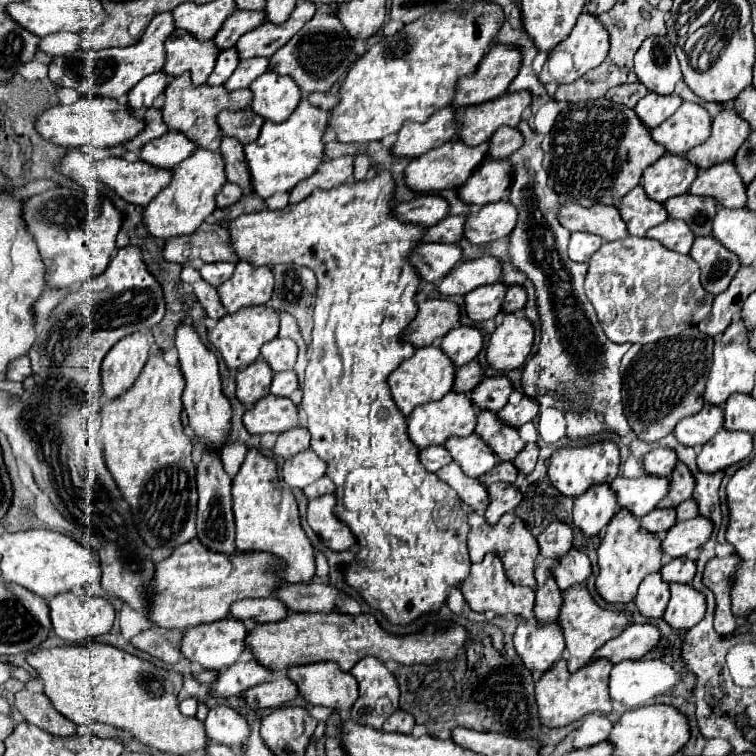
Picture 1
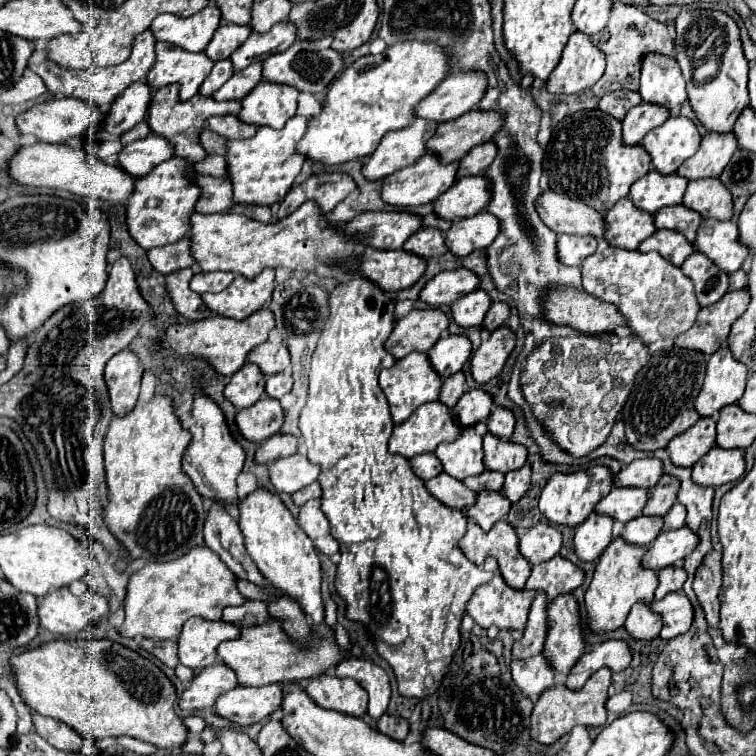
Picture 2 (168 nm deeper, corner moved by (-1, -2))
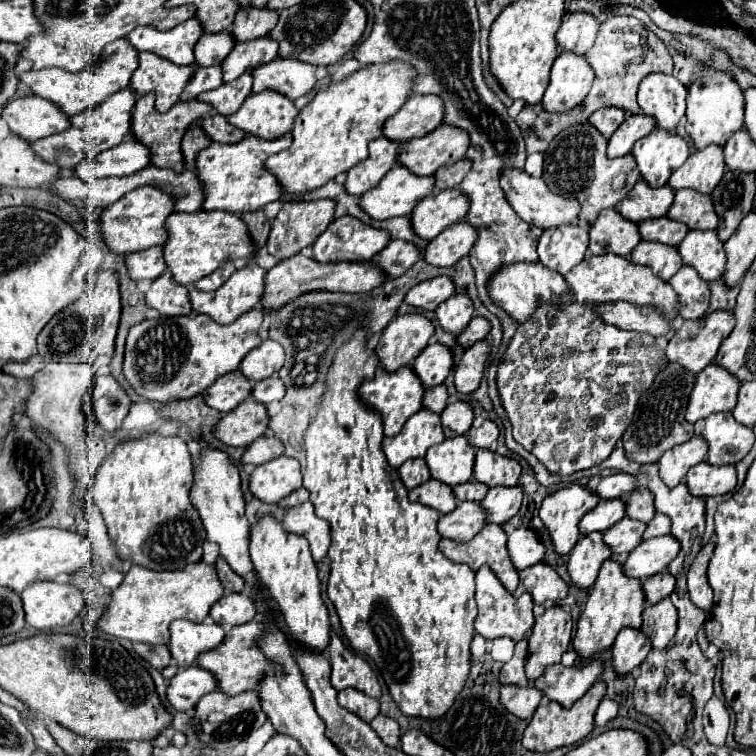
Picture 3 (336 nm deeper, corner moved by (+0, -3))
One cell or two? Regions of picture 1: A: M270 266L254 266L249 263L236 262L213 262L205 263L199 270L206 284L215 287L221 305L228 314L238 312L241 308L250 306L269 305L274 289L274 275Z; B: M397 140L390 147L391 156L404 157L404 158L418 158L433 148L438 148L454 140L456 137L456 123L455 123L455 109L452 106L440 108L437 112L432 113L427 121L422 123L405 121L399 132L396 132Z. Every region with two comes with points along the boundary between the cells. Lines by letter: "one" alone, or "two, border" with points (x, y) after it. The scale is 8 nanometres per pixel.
A: two, border (236, 263), (232, 275), (216, 289)
B: one

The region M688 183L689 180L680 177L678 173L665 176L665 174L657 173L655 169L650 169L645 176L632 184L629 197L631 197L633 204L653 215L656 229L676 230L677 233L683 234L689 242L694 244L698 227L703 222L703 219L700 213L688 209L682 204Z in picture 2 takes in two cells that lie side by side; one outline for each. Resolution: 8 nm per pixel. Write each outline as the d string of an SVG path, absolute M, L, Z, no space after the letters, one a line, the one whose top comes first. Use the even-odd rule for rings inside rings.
M650 169L645 176L642 176L642 178L632 184L632 187L630 187L629 197L631 197L632 203L637 207L644 211L648 211L651 215L655 215L655 212L660 210L660 208L681 204L688 183L689 180L687 180L687 178L680 177L680 174L678 173L668 174L665 176L665 174L657 173L655 169Z
M676 204L670 207L660 208L653 215L656 229L676 230L691 243L695 243L698 227L703 219L701 214L684 206Z

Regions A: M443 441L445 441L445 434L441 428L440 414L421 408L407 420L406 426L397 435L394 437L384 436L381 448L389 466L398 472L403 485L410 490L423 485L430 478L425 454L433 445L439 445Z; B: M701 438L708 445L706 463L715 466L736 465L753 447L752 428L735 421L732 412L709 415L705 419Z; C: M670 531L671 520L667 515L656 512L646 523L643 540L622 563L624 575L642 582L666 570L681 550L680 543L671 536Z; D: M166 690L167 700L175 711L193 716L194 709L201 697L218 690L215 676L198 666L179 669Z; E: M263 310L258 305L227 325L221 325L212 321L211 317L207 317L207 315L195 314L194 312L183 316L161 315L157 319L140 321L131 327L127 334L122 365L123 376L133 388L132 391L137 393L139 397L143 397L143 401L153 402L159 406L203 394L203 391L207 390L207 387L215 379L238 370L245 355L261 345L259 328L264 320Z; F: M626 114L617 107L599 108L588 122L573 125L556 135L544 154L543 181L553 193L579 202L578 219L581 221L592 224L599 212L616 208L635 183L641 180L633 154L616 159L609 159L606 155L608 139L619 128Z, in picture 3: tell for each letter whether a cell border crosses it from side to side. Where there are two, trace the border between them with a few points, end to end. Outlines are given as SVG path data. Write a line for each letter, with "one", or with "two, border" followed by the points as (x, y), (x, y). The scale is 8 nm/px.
A: two, border (424, 458), (409, 458), (395, 469)
B: one
C: two, border (670, 534), (653, 536), (643, 540)
D: one
E: one
F: two, border (588, 121), (597, 130), (607, 140)

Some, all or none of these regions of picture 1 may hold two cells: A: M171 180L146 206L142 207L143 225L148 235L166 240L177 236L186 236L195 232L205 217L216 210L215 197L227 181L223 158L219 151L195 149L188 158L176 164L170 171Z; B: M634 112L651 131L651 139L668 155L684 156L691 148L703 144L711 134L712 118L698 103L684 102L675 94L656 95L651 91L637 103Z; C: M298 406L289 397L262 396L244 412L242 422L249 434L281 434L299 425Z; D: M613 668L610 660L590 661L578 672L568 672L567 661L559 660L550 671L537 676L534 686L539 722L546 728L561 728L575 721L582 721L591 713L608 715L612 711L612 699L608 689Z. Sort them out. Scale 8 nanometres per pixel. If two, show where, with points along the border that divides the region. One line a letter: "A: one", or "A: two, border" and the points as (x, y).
A: one
B: two, border (682, 101), (668, 117), (650, 130)
C: one
D: one

